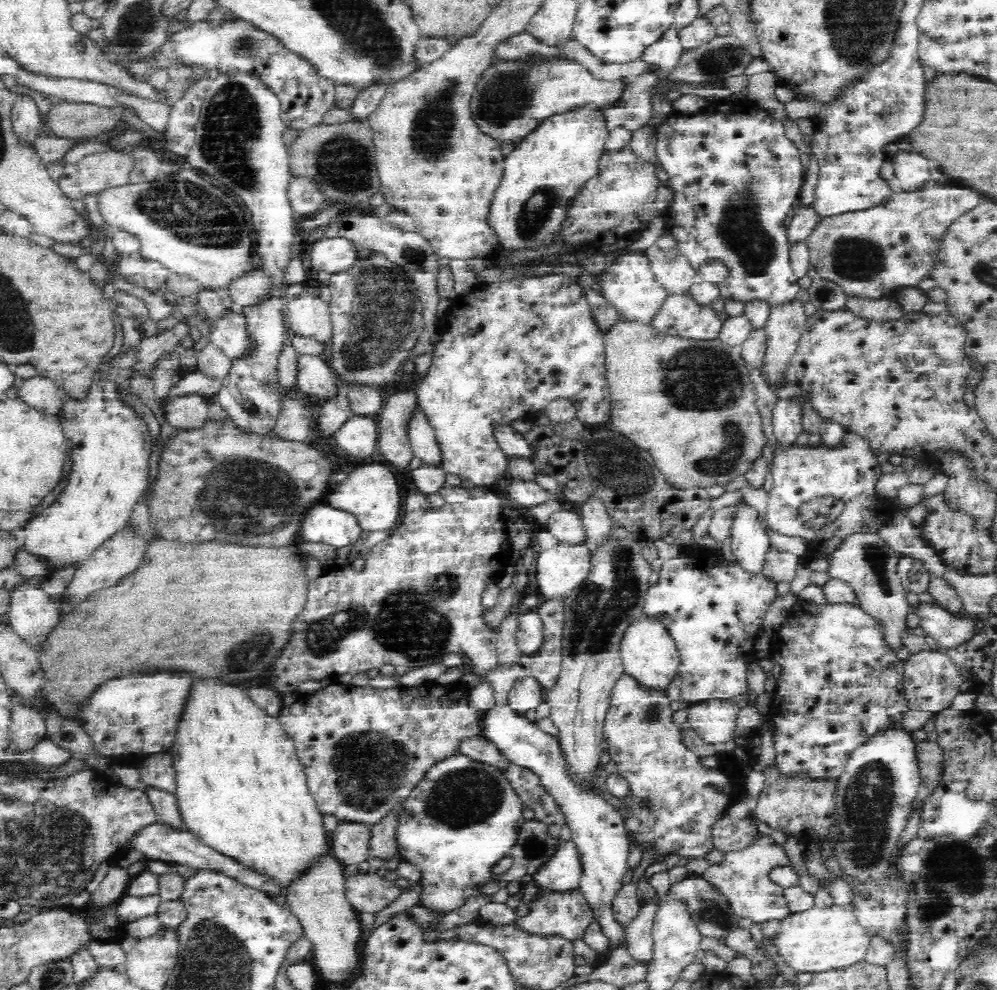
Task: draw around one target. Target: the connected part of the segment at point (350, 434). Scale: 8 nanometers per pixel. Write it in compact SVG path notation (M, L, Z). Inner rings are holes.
M352 415L335 433L336 444L356 458L370 458L378 446L378 424L372 416Z

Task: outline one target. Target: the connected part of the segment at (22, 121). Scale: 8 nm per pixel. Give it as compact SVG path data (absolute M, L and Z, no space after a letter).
M16 93L11 112L15 132L19 134L21 140L34 142L34 138L40 134L41 123L40 110L36 102L28 94Z

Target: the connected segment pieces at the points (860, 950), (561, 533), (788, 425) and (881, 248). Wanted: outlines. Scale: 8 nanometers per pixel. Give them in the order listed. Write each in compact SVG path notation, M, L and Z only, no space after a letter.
M832 904L826 908L812 907L804 912L794 913L780 921L780 930L774 945L784 961L799 972L824 972L840 970L865 960L872 937L858 924L848 905Z
M560 510L550 518L546 528L557 538L559 544L586 545L586 527L579 514L573 511Z
M778 399L773 408L773 433L777 444L782 450L790 450L795 446L798 436L802 434L801 400L792 402L786 399Z
M929 182L920 190L914 192L904 192L894 194L890 202L880 204L878 206L868 208L867 210L860 210L858 212L847 212L836 216L829 216L822 218L821 221L813 228L813 231L809 234L806 242L809 247L809 259L811 260L811 266L815 268L818 277L822 277L838 284L843 288L843 291L847 296L858 296L866 299L878 300L881 298L891 298L893 290L898 285L916 285L917 282L926 277L927 270L931 267L931 254L934 254L934 248L940 240L941 232L960 214L966 212L969 208L972 208L978 201L981 200L979 194L968 190L968 188L944 188L942 184L935 184Z

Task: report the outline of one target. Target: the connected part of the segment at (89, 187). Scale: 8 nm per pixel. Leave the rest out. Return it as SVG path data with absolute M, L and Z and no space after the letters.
M105 152L105 153L97 153L90 154L81 158L78 162L74 164L70 164L70 162L66 162L64 160L64 156L62 156L61 162L63 163L63 174L60 176L60 180L58 182L60 189L64 191L64 194L70 198L70 200L84 200L86 196L97 196L98 194L102 194L104 190L108 190L113 187L118 187L121 185L126 185L128 183L128 174L130 172L131 158L127 152Z

